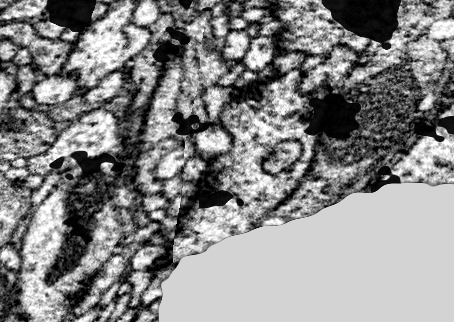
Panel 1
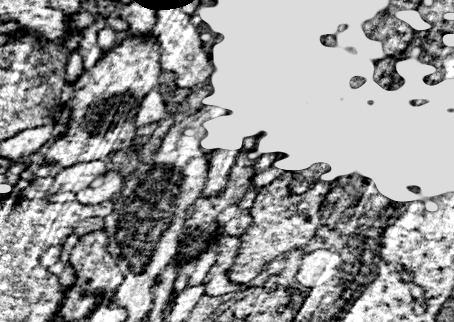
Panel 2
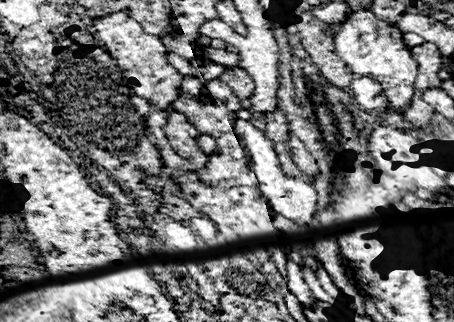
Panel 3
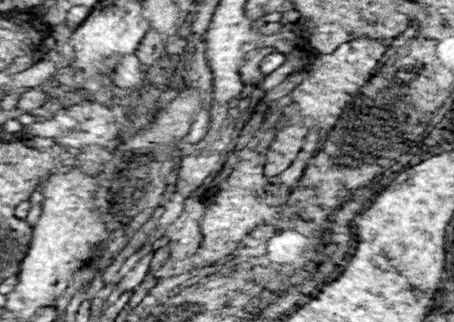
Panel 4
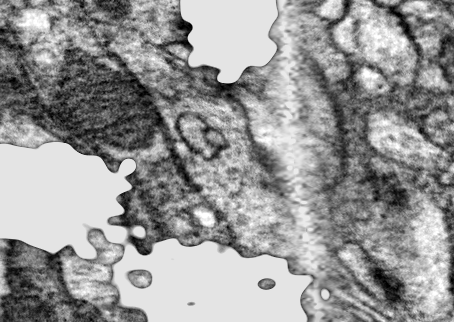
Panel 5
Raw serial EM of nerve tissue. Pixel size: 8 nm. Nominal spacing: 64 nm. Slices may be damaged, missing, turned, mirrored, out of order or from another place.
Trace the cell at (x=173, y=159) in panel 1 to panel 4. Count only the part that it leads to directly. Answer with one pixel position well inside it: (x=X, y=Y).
(x=200, y=127)

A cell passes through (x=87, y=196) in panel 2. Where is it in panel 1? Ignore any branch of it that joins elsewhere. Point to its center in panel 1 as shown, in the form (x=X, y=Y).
(x=92, y=136)

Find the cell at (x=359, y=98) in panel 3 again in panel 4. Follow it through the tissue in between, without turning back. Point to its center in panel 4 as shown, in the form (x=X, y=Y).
(x=130, y=73)

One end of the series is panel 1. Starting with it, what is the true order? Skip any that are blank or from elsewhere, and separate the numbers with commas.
1, 5, 3, 4, 2

